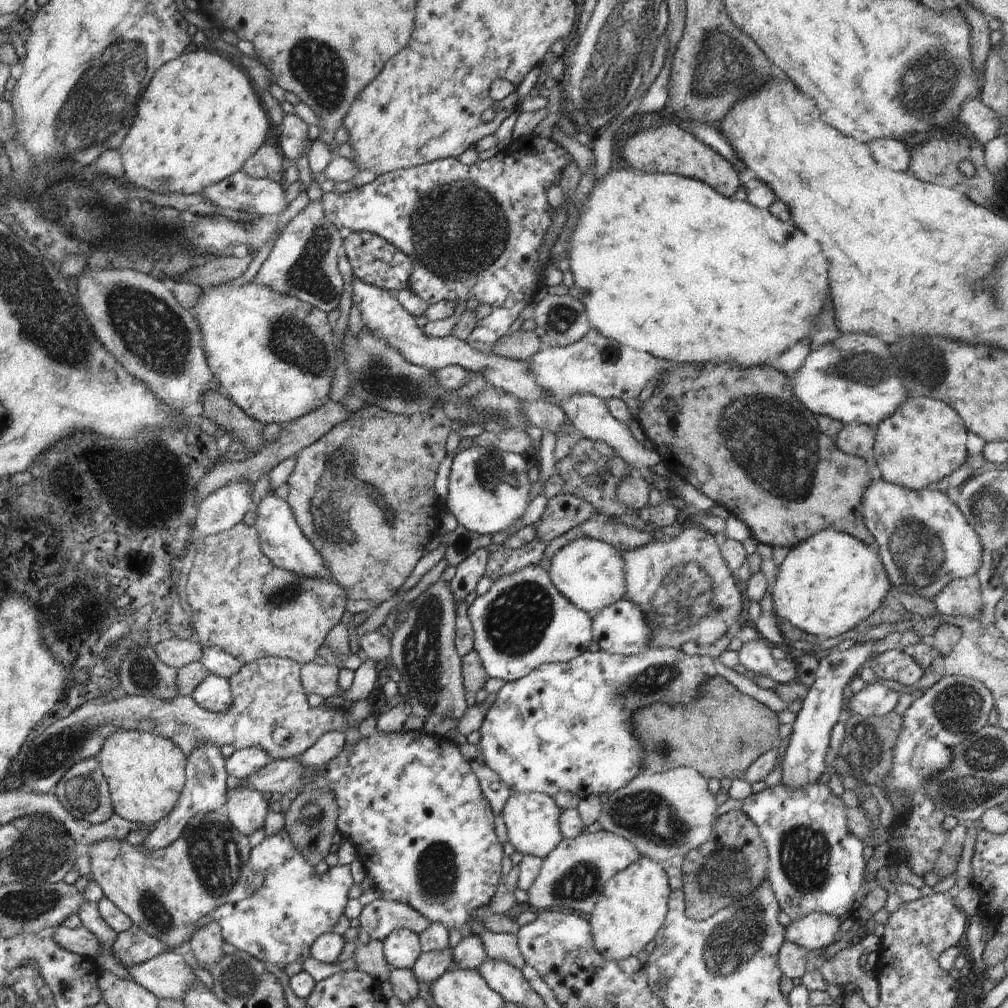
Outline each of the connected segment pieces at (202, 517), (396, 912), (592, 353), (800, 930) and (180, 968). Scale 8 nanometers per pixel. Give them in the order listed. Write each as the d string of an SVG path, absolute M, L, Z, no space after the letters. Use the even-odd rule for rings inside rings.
M238 481L227 484L217 491L214 491L210 496L207 496L199 506L196 512L196 528L206 536L215 535L229 528L235 524L242 522L244 514L253 507L253 492L254 484L246 481Z
M382 898L365 906L359 920L360 928L365 930L371 939L379 941L398 929L408 929L419 936L431 925L425 916L410 905Z
M590 326L588 332L575 343L565 347L546 346L530 360L535 379L557 401L573 394L590 393L602 400L616 397L628 402L629 398L634 400L638 397L652 378L655 378L657 384L661 372L671 367L671 362L620 344Z
M810 913L785 928L785 940L808 950L825 949L838 938L841 921L826 913Z
M162 952L158 956L128 969L140 986L159 999L182 1001L195 985L197 977L180 954Z

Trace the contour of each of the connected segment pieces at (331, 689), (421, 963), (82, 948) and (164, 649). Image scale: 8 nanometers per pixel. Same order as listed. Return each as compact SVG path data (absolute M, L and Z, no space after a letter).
M315 662L301 665L301 683L307 694L318 694L327 699L340 694L338 675L339 667L327 663L320 666Z
M449 946L448 949L441 951L422 952L416 964L411 968L417 982L431 985L438 980L454 961L451 950L452 948Z
M59 925L54 930L54 940L56 940L56 944L67 951L91 959L92 954L96 954L100 950L100 944L94 934L84 926L70 929L64 925Z
M171 638L159 642L155 649L158 658L164 664L175 669L181 669L187 664L199 661L203 655L203 647L200 643L181 638Z

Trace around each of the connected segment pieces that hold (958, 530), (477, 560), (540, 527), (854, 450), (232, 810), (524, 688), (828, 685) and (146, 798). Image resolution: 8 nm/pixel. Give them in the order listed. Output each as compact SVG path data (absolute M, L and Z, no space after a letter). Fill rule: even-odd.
M875 474L875 477L864 491L862 495L862 516L865 520L866 528L869 528L870 534L874 537L874 540L878 543L878 556L881 558L883 567L887 572L887 577L891 584L900 592L916 595L927 601L932 601L933 598L940 593L943 588L950 584L952 581L967 579L973 577L979 571L981 564L983 563L983 546L979 536L975 533L975 530L967 523L966 517L960 512L960 509L950 502L948 495L940 491L931 491L929 488L922 489L921 491L913 491L884 481L880 476Z
M492 545L488 548L476 550L456 567L455 576L449 582L453 597L457 603L461 603L470 592L476 590L476 584L486 574L486 563L492 550L497 547Z
M556 495L548 499L540 520L533 524L535 538L549 543L594 517L594 507L589 502L574 495Z
M861 424L844 425L835 438L838 448L857 457L869 458L875 441L874 427Z
M234 788L231 796L224 804L232 826L244 836L249 837L264 826L268 814L268 799L256 789Z
M650 647L646 652L639 655L613 655L600 649L593 653L590 651L583 652L580 656L573 658L565 663L546 663L541 664L520 680L515 680L504 684L497 692L496 701L490 706L484 714L482 726L480 726L480 741L476 745L482 753L482 758L487 767L490 767L502 779L502 782L513 792L520 793L544 793L548 796L566 791L576 794L581 799L596 794L600 797L615 793L622 787L625 787L633 778L640 773L646 772L643 763L646 758L646 749L639 739L636 729L633 729L633 715L635 711L640 711L655 704L663 704L668 707L681 706L693 699L697 699L701 694L701 687L709 680L709 675L702 671L703 658L700 655L689 657L683 651L672 647Z
M857 641L845 651L834 651L819 660L816 680L807 690L802 701L802 708L796 715L793 731L789 736L788 747L782 759L781 784L791 789L804 789L814 784L822 774L826 773L824 757L829 751L829 740L833 726L840 723L844 706L844 687L850 684L870 660L875 642Z
M118 729L106 739L97 759L109 786L114 812L123 819L154 825L177 806L186 782L187 756L170 739Z

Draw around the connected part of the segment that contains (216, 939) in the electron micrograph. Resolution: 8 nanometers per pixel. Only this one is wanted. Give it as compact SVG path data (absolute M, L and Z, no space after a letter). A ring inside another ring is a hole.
M216 921L208 923L196 931L189 940L191 952L194 953L198 966L207 969L217 965L226 955L223 951L223 938L220 925Z

